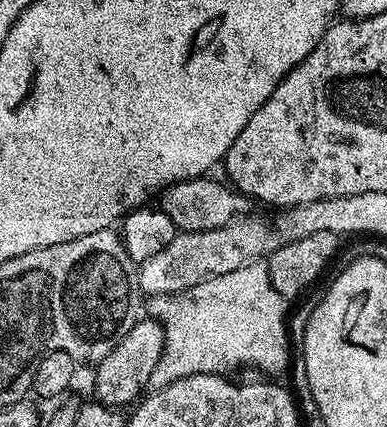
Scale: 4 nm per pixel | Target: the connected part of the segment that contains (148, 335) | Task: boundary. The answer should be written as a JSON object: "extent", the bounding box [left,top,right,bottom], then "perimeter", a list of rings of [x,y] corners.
{"extent":[93,318,165,410],"perimeter":[[[156,318],[138,320],[131,330],[127,330],[119,346],[115,346],[115,350],[95,366],[94,372],[97,373],[93,376],[93,392],[97,395],[94,396],[96,403],[118,410],[124,409],[124,404],[132,405],[149,388],[151,370],[155,370],[155,362],[159,362],[164,345],[165,330]]]}

